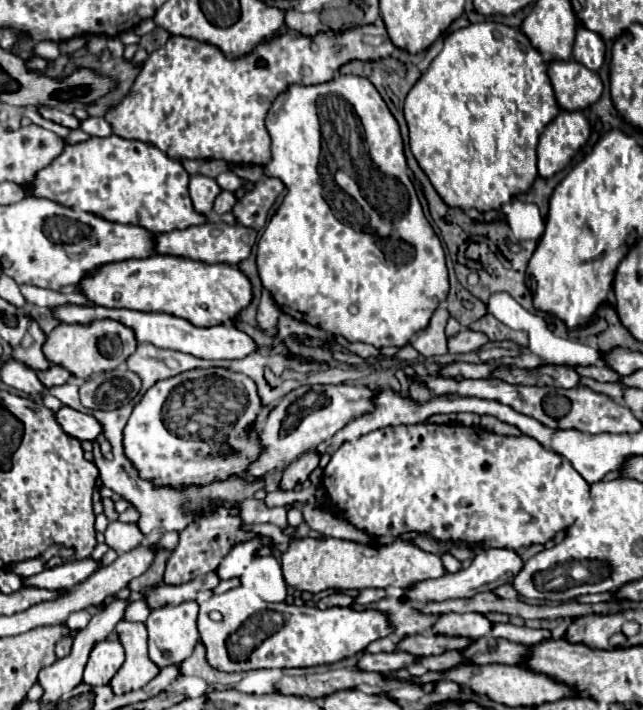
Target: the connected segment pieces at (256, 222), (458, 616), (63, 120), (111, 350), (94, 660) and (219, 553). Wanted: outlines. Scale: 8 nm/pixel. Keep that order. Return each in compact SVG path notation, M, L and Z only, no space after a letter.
M265 177L263 181L257 181L255 189L245 193L245 197L235 203L231 211L235 215L235 221L243 227L261 231L267 225L269 209L273 207L281 191L283 191L283 183L279 179Z
M447 613L435 621L433 633L447 635L447 637L479 639L487 635L491 627L493 625L489 623L489 619L479 613Z
M37 107L37 111L39 111L45 119L51 119L51 121L55 121L55 123L59 123L59 125L69 127L69 129L77 129L77 127L79 127L79 119L77 119L77 117L67 115L67 113L63 113L63 111L55 109L55 107Z
M101 319L101 321L93 321L91 325L59 323L47 335L47 343L43 345L43 353L49 363L65 367L73 377L87 379L93 373L115 369L119 363L123 363L135 351L135 347L137 347L137 341L135 341L135 335L129 327L125 327L119 321Z
M105 639L103 643L95 643L85 665L83 683L93 687L107 685L123 665L123 661L125 661L125 651L117 639Z
M225 509L205 513L203 517L195 519L179 533L179 543L167 559L165 583L167 585L183 585L183 583L189 583L191 579L195 579L197 575L215 571L217 565L221 563L221 559L227 555L227 551L231 551L231 547L235 543L239 543L239 539L255 539L255 535L259 535L259 533L245 531L243 521L239 517L231 517Z

